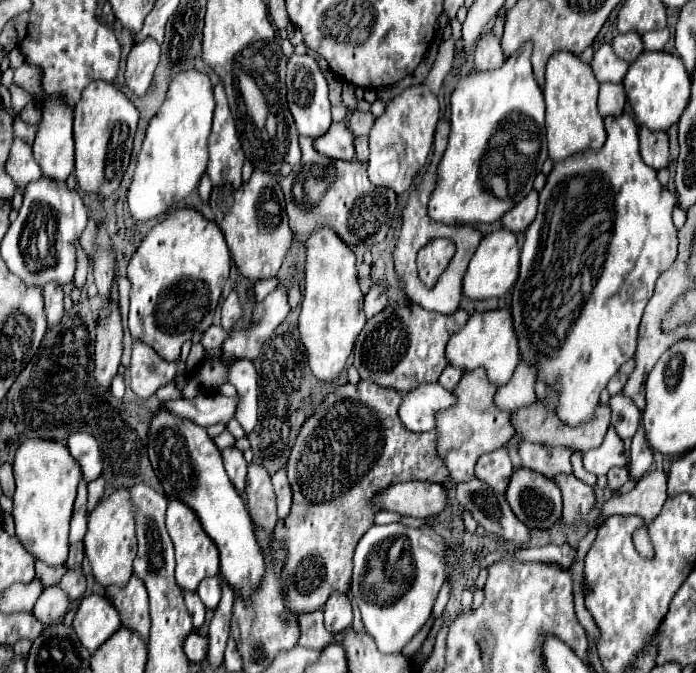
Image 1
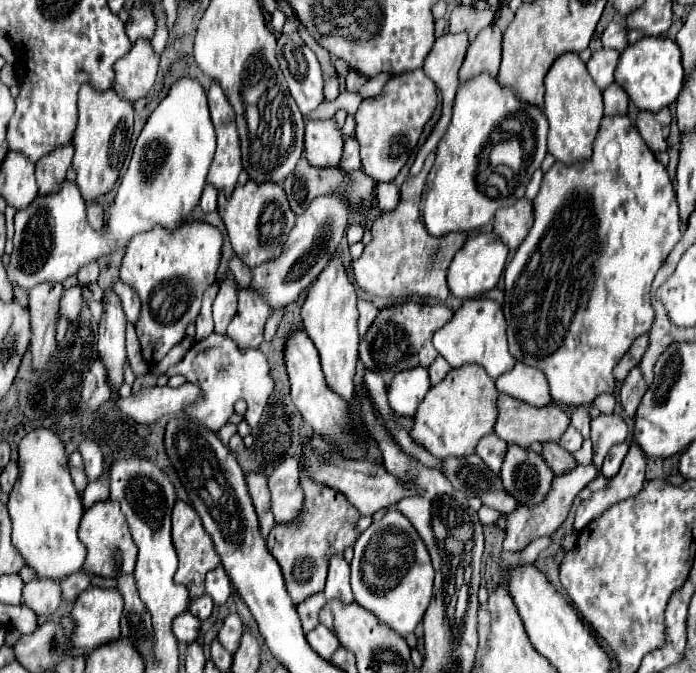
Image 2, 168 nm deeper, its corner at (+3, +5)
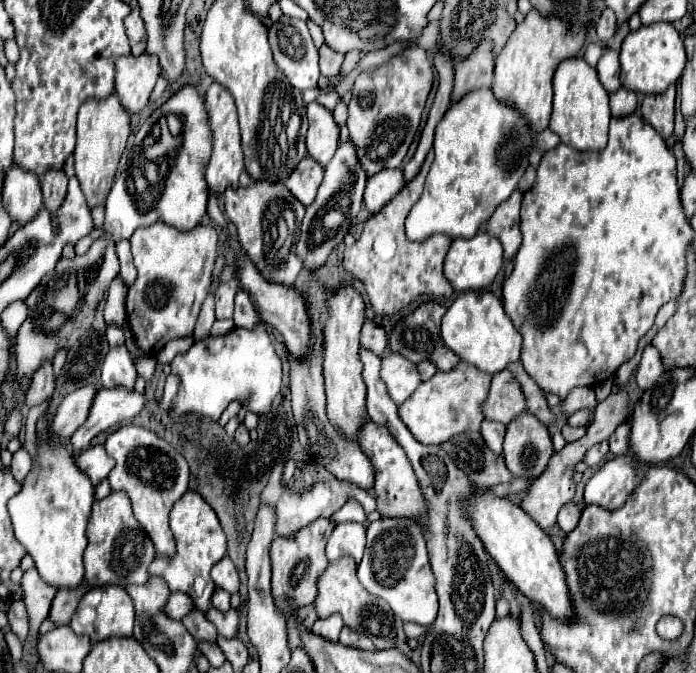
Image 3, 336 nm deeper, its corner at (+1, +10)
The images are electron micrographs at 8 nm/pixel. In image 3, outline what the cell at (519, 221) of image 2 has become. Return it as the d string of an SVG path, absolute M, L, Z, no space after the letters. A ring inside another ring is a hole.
M515 189L513 195L497 205L495 213L487 221L487 231L497 237L503 243L505 249L505 259L513 259L517 249L521 247L520 231L520 209L521 209L521 191Z

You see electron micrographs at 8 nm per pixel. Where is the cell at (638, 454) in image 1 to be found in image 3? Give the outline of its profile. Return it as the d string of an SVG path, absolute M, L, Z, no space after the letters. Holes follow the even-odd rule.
M629 453L605 461L585 485L585 503L595 503L605 509L623 507L631 491L645 475L645 469L647 467L637 467Z

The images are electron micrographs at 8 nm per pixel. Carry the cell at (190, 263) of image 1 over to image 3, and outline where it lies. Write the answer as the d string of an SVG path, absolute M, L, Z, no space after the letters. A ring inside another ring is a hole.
M163 221L149 227L139 227L131 237L131 251L137 269L137 279L127 293L127 321L129 329L145 355L157 355L171 339L193 335L195 321L199 317L201 305L209 295L211 273L217 259L217 233L209 225L199 225L193 231L179 231Z

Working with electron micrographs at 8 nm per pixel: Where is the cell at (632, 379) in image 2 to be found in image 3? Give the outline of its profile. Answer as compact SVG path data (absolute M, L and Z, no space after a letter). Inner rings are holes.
M647 345L645 351L643 351L643 359L639 363L639 369L637 369L637 383L641 389L647 389L653 385L653 381L657 381L661 375L665 373L665 367L663 367L663 361L661 361L661 355L657 349L653 349L653 345Z

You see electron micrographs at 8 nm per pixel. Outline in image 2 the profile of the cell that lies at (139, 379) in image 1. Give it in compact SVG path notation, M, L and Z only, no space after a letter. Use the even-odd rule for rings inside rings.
M119 280L113 284L113 290L115 294L121 298L121 304L123 304L123 312L127 316L127 320L137 326L137 318L139 318L139 298L137 294L129 288L129 286L123 286Z

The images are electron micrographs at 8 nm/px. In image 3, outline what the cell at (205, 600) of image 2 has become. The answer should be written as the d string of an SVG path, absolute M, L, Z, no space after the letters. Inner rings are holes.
M217 587L217 589L215 589L215 593L213 593L213 599L211 599L211 605L213 605L213 607L217 607L217 609L221 609L221 611L229 611L229 609L231 609L229 593L227 593L225 589Z

